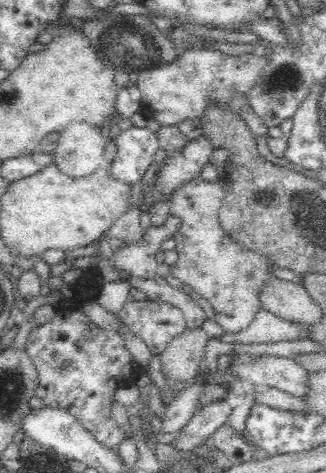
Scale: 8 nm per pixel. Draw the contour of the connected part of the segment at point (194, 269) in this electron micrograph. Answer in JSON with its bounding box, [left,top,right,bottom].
[168,176,275,333]

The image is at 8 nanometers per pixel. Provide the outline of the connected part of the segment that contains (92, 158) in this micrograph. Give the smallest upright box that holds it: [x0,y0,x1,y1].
[52,121,110,178]

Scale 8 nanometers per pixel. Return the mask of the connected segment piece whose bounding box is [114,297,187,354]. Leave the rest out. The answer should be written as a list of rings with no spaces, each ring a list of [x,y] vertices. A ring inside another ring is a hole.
[[[129,297],[128,302],[122,306],[122,310],[114,312],[114,315],[129,330],[132,330],[144,340],[152,354],[160,354],[178,334],[182,334],[187,329],[186,319],[184,319],[182,311],[168,302],[144,302],[143,300],[135,300]]]

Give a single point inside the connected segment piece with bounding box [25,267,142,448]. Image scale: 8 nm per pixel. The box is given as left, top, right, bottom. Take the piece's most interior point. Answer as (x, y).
(80, 366)

